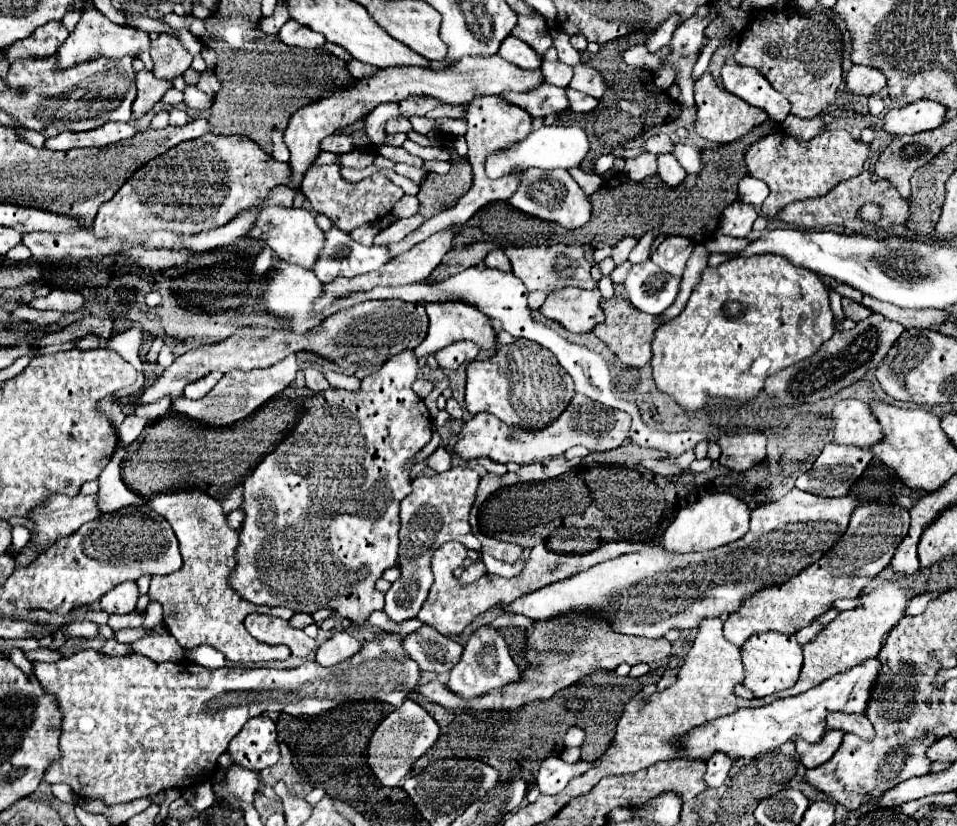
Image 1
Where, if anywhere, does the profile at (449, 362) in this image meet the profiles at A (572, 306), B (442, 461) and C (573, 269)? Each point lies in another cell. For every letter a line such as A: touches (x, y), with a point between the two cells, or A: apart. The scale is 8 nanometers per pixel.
A: apart
B: apart
C: apart

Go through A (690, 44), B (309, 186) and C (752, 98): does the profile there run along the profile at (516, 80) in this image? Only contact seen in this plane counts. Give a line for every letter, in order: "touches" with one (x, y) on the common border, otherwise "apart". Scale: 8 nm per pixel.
A: apart
B: touches (306, 172)
C: apart

